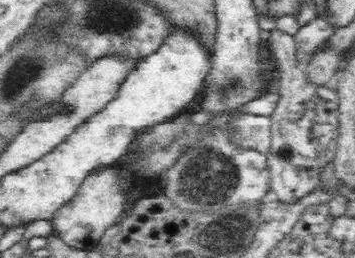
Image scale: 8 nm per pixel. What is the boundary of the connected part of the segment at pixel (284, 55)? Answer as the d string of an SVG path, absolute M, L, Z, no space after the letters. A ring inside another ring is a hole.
M279 28L270 29L270 32L268 45L279 70L279 85L275 89L278 100L275 111L270 115L273 122L272 146L266 155L271 197L282 203L295 203L319 185L322 169L327 163L333 162L339 130L339 96L332 84L319 87L307 79L301 61L297 60L293 34ZM321 129L327 129L325 135Z

